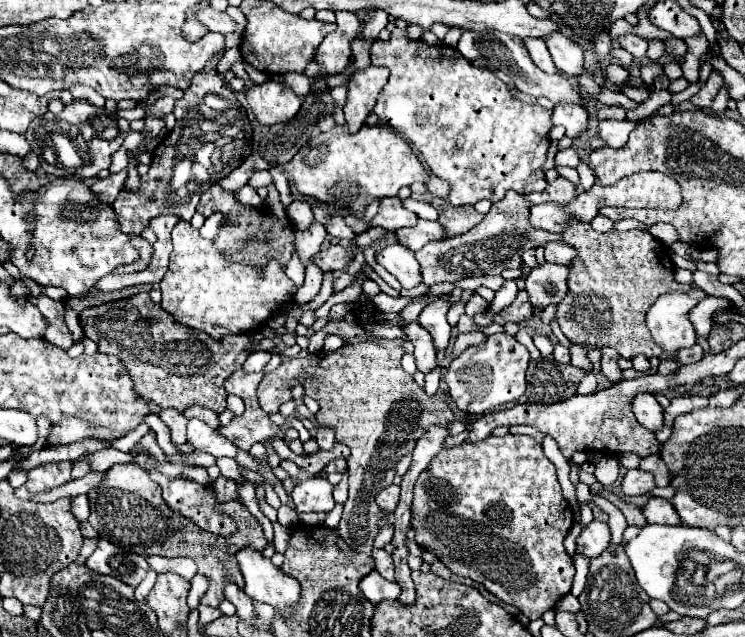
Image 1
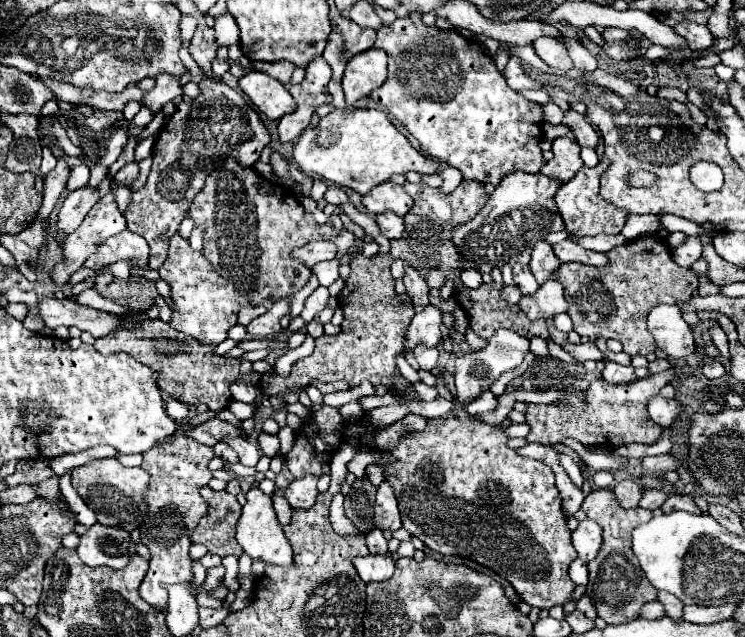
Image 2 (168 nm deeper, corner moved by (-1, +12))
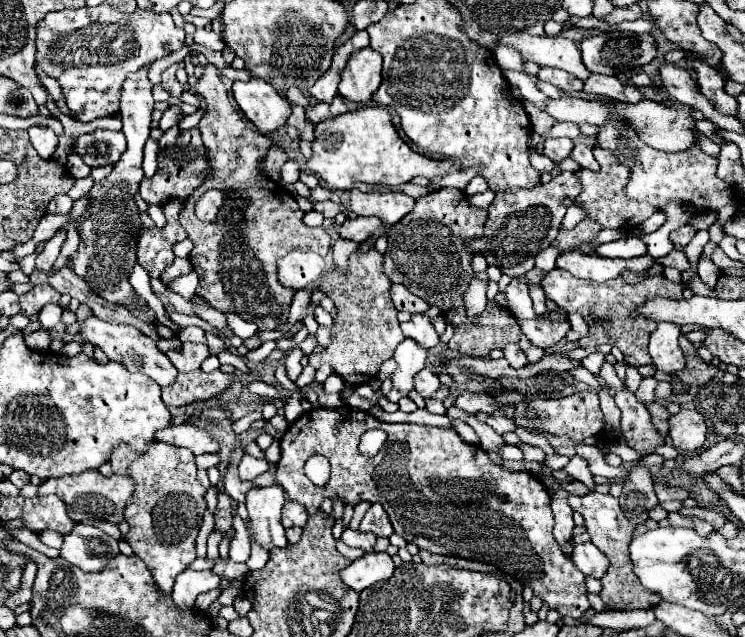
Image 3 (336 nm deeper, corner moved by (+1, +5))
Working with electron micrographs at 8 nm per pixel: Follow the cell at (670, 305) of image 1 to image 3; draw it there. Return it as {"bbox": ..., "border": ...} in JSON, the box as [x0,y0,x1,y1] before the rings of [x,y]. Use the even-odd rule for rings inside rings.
{"bbox":[648,323,686,375],"border":[[[658,323],[656,331],[650,335],[648,353],[658,371],[674,375],[676,371],[684,369],[686,359],[678,345],[678,337],[680,337],[680,327],[674,323]]]}

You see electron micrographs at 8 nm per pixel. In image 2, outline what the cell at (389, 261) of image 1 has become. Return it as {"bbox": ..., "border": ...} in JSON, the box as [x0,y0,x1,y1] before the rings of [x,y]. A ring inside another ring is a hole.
{"bbox":[404,262,428,312],"border":[[[404,262],[404,270],[406,270],[406,274],[404,274],[406,290],[412,296],[414,308],[418,312],[418,310],[422,310],[428,304],[428,286],[426,286],[426,280],[418,274],[418,270],[410,268],[410,264]]]}

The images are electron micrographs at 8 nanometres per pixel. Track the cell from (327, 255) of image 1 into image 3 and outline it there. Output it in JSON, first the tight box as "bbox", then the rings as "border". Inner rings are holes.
{"bbox":[278,251,326,289],"border":[[[292,251],[278,263],[278,281],[290,289],[304,289],[308,283],[320,279],[324,271],[326,271],[326,261],[320,255],[312,251]]]}

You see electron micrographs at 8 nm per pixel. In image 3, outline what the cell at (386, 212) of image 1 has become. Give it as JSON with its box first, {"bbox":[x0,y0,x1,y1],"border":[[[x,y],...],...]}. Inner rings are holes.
{"bbox":[350,191,414,225],"border":[[[350,191],[350,211],[354,215],[372,215],[386,225],[398,223],[414,207],[414,199],[404,193],[362,193]]]}

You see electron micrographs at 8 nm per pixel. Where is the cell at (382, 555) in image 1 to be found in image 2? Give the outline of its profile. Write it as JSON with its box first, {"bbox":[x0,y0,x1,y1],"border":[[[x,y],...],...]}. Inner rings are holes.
{"bbox":[366,528,390,556],"border":[[[376,528],[376,530],[370,530],[370,532],[366,534],[366,544],[368,544],[370,554],[380,554],[380,556],[390,554],[390,552],[388,552],[388,542],[386,542],[382,530],[378,530],[378,528]]]}

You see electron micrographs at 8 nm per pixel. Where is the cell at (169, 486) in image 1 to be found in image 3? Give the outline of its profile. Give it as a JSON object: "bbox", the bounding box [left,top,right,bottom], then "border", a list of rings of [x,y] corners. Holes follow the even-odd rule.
{"bbox":[110,441,206,593],"border":[[[158,441],[140,455],[126,443],[118,443],[112,451],[110,465],[116,475],[134,479],[134,493],[124,509],[124,519],[130,525],[126,541],[134,555],[146,563],[160,591],[170,593],[176,575],[196,559],[196,535],[206,511],[206,489],[196,479],[194,455],[188,449]]]}

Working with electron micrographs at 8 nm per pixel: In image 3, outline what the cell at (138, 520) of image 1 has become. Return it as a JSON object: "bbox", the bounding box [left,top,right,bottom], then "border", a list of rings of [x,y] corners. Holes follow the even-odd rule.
{"bbox":[38,471,134,523],"border":[[[84,471],[80,475],[62,475],[56,479],[46,479],[38,487],[38,495],[58,495],[68,509],[68,517],[76,523],[92,523],[96,519],[104,519],[110,523],[120,523],[124,519],[124,507],[134,491],[134,483],[130,477],[110,475],[104,477],[98,471]]]}

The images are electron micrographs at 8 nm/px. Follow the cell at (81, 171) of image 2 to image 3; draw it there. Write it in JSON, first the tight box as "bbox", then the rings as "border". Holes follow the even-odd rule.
{"bbox":[46,195,72,215],"border":[[[56,195],[46,209],[46,215],[66,215],[72,209],[72,199],[68,195]]]}

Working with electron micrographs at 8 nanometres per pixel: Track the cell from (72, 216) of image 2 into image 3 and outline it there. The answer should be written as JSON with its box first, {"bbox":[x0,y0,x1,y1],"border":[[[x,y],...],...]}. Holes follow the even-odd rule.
{"bbox":[36,231,66,273],"border":[[[60,231],[60,233],[56,233],[52,239],[46,241],[44,249],[42,249],[42,251],[38,253],[38,257],[36,257],[36,271],[46,273],[46,271],[52,269],[56,257],[58,257],[58,253],[60,253],[60,247],[62,247],[64,239],[66,239],[66,231]]]}

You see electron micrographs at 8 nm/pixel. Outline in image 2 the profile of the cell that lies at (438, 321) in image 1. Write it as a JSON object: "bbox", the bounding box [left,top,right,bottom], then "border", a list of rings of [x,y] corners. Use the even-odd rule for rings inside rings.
{"bbox":[404,304,442,350],"border":[[[428,304],[422,312],[418,312],[412,318],[410,328],[406,332],[404,348],[414,350],[414,346],[420,342],[424,342],[426,346],[438,346],[442,342],[440,324],[442,324],[442,310],[438,306]]]}

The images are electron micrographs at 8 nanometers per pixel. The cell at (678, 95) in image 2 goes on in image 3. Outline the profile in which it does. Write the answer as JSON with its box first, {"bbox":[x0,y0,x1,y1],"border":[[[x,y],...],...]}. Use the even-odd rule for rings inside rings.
{"bbox":[696,131,720,157],"border":[[[699,131],[696,133],[696,137],[699,142],[699,147],[703,152],[713,157],[718,157],[720,152],[720,146],[712,142],[710,139],[702,135]]]}

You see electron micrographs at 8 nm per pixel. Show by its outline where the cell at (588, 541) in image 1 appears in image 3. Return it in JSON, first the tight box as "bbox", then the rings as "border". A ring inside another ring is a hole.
{"bbox":[572,543,608,579],"border":[[[580,543],[574,545],[574,553],[572,553],[572,561],[574,565],[588,577],[594,579],[602,579],[604,571],[608,569],[608,559],[606,555],[596,549],[592,543]]]}

